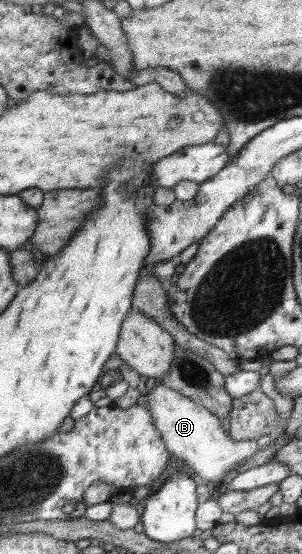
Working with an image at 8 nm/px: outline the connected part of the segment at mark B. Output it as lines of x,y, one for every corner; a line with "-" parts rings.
156,383
154,387
146,389
144,403
150,408
155,427
162,433
168,451
184,461
186,466
192,467
202,483
216,484
216,481
222,481
228,471
242,463
242,459
248,459
258,451
257,440
230,439
224,433
219,417
185,396
183,392

